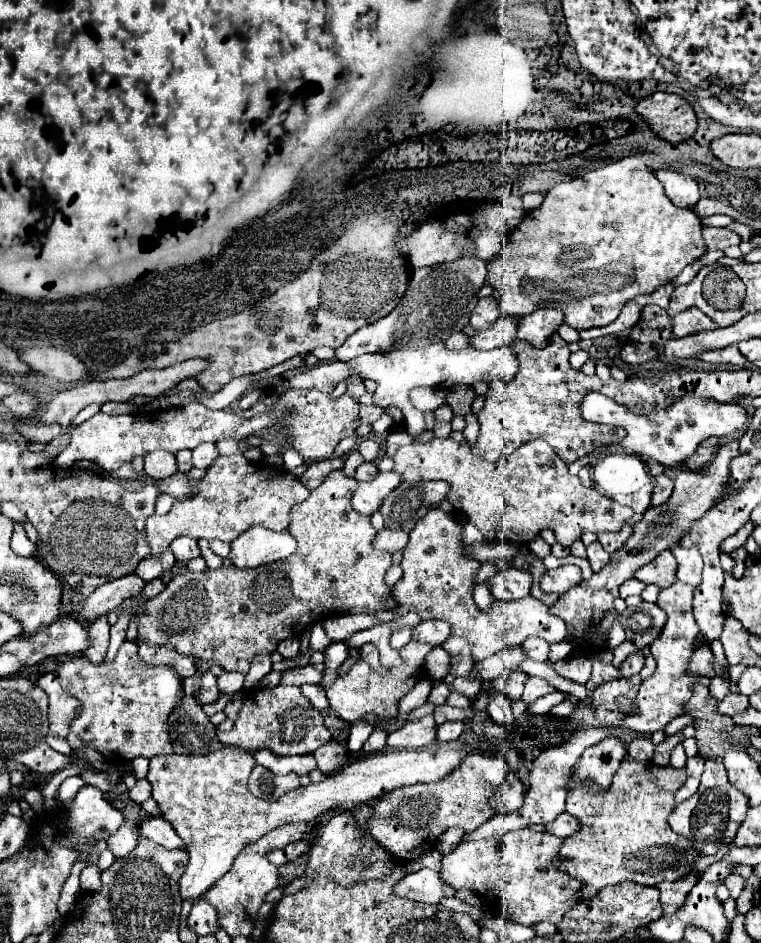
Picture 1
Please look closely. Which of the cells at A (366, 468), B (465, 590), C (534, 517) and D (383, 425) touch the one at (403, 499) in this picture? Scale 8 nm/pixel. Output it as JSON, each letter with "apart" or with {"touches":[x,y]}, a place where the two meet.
{"A":"apart","B":{"touches":[421,518]},"C":{"touches":[430,480]},"D":"apart"}

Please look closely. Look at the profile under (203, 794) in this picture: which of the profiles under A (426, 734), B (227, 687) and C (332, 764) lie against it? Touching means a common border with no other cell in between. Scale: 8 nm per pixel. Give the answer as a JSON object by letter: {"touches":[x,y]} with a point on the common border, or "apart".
{"A":{"touches":[411,747]},"B":"apart","C":{"touches":[336,771]}}

